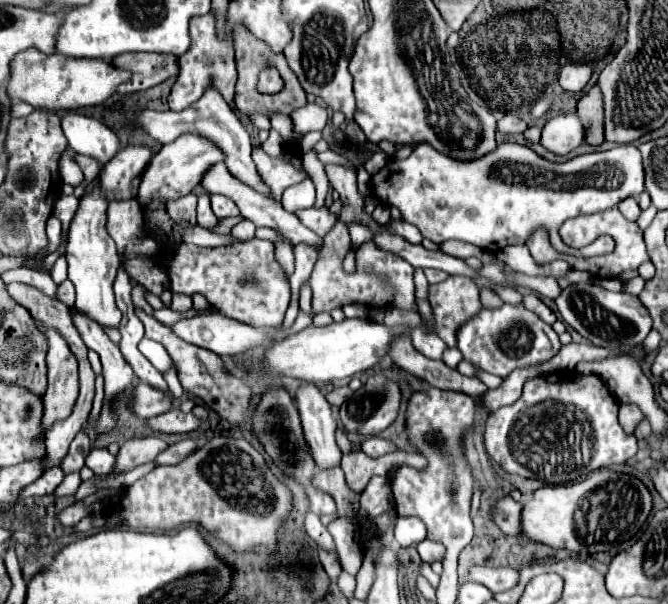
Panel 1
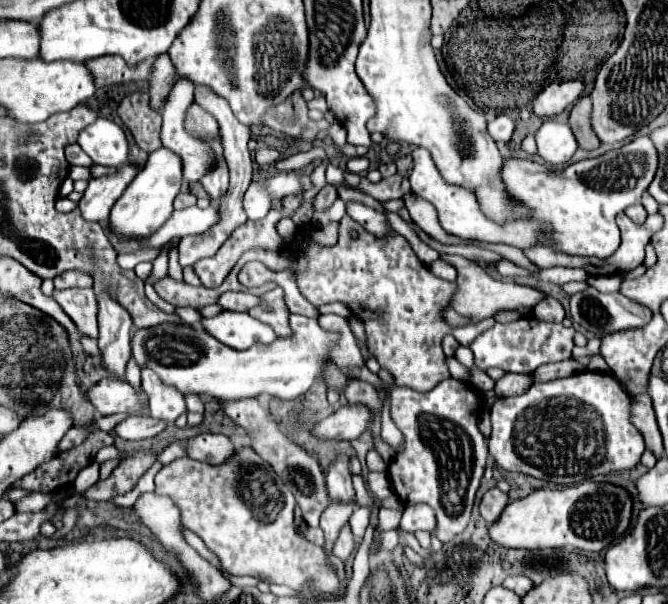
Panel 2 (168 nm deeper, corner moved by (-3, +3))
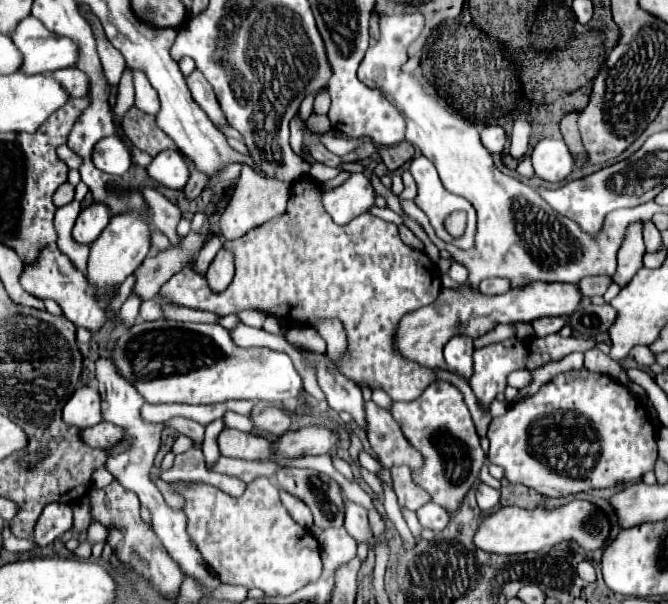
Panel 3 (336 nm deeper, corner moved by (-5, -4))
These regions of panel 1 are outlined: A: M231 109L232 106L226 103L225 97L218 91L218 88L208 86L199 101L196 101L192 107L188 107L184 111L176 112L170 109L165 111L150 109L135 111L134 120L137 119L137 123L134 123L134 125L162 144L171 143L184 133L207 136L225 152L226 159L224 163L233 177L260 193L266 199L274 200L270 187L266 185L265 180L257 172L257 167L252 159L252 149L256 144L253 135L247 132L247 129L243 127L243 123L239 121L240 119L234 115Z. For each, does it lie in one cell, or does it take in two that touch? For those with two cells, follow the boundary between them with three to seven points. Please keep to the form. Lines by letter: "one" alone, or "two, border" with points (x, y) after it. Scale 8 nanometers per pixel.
A: one

